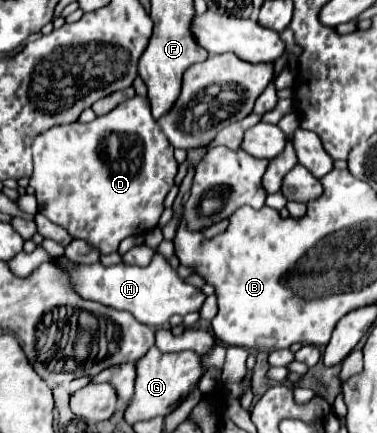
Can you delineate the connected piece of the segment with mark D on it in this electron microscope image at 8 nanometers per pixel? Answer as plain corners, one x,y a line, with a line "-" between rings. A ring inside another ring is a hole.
134,96
122,102
112,112
98,116
90,124
74,122
64,126
52,126
48,132
38,134
32,146
34,172
30,176
30,186
36,190
38,212
50,222
62,226
72,234
72,238
82,238
90,246
96,246
102,254
112,254
118,250
120,240
134,234
144,234
156,228
162,212
164,200
178,172
178,162
174,160
174,146
164,138
164,132
150,114
150,104
146,98

